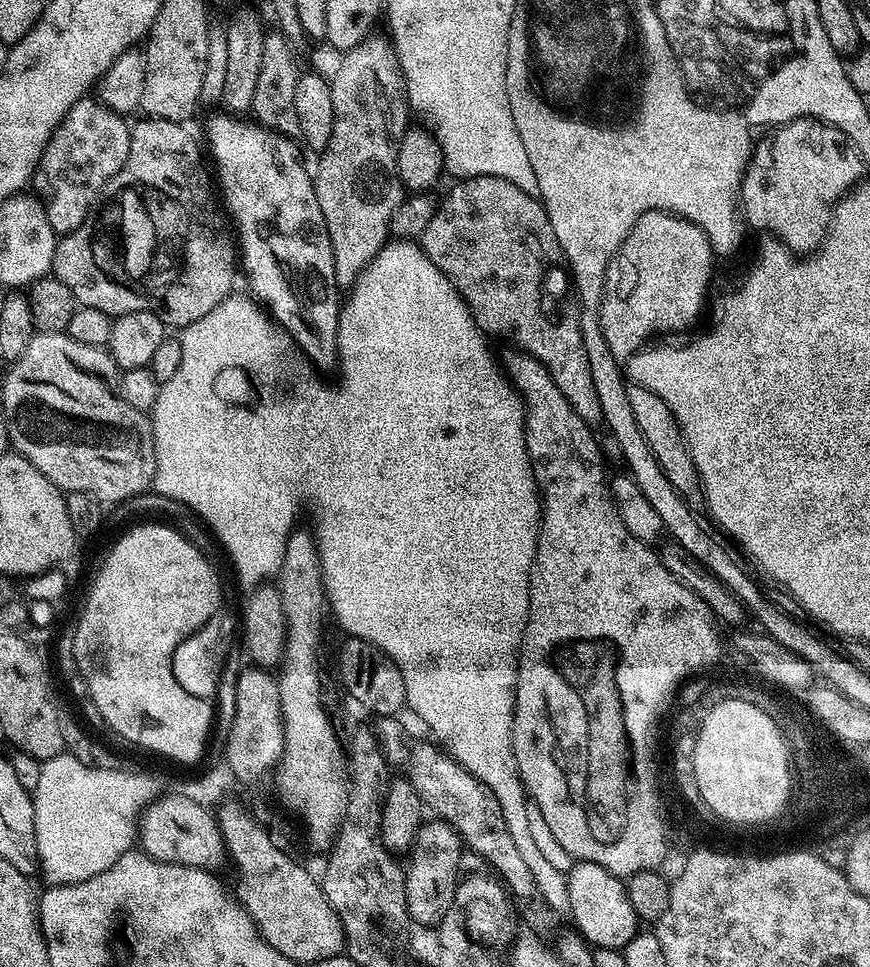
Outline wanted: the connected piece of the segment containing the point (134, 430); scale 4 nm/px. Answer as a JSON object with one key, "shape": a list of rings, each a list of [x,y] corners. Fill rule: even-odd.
{"shape":[[[67,331],[42,332],[33,336],[30,346],[26,346],[26,354],[22,354],[22,358],[15,360],[9,368],[12,369],[4,380],[4,408],[2,408],[2,415],[6,418],[8,427],[9,445],[34,466],[38,466],[38,470],[42,470],[42,474],[46,474],[46,478],[50,478],[54,486],[58,486],[65,493],[86,492],[105,505],[111,504],[111,506],[116,506],[131,496],[147,493],[153,487],[156,478],[156,451],[152,445],[152,421],[145,413],[134,410],[134,406],[127,404],[119,391],[114,390],[118,380],[118,369],[107,350],[82,346],[82,342],[74,342],[74,338],[70,338]]]}

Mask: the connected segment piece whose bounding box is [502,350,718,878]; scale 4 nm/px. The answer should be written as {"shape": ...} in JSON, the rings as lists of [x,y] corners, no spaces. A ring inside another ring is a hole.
{"shape":[[[508,350],[505,356],[502,356],[502,368],[506,373],[509,380],[516,386],[516,391],[520,394],[520,399],[524,402],[526,409],[524,414],[524,437],[526,438],[526,446],[528,447],[528,457],[532,463],[532,473],[536,479],[537,485],[540,490],[540,498],[542,501],[542,511],[540,514],[540,533],[536,539],[536,553],[534,554],[534,562],[532,563],[532,575],[528,578],[528,625],[524,628],[524,637],[520,643],[520,651],[518,653],[518,667],[516,670],[516,706],[512,709],[512,752],[516,755],[516,772],[519,779],[522,781],[527,795],[538,806],[538,810],[542,810],[542,818],[546,818],[547,824],[550,826],[550,831],[554,833],[554,838],[558,838],[558,843],[566,849],[566,854],[570,854],[573,861],[579,862],[585,860],[591,864],[597,864],[602,866],[606,870],[610,870],[610,874],[621,878],[627,878],[638,874],[642,870],[656,870],[659,869],[662,862],[662,854],[665,853],[664,840],[660,840],[660,820],[656,820],[656,808],[652,808],[652,788],[648,788],[648,764],[644,764],[644,752],[638,752],[638,746],[636,742],[632,740],[632,736],[628,734],[628,726],[632,730],[632,734],[640,734],[642,728],[646,728],[648,724],[648,702],[652,702],[650,696],[654,696],[654,700],[661,704],[666,705],[669,700],[669,693],[672,691],[672,687],[675,681],[678,681],[680,674],[684,672],[684,662],[682,662],[682,642],[698,642],[700,640],[700,630],[704,628],[710,628],[710,624],[718,624],[715,616],[712,615],[712,611],[706,606],[706,602],[702,602],[702,598],[698,598],[698,594],[694,594],[684,583],[678,579],[674,574],[670,574],[670,570],[666,570],[666,566],[660,561],[657,549],[641,542],[638,538],[634,538],[634,534],[630,534],[630,530],[626,530],[626,526],[622,522],[622,518],[618,514],[616,509],[616,502],[612,499],[612,493],[609,485],[606,483],[606,476],[604,480],[604,469],[606,469],[606,463],[603,457],[600,455],[600,445],[593,438],[593,429],[586,422],[582,422],[582,418],[578,418],[578,414],[568,405],[566,398],[562,394],[562,390],[558,390],[558,386],[554,382],[554,378],[550,378],[550,374],[538,361],[533,359],[532,356],[519,350]]]}

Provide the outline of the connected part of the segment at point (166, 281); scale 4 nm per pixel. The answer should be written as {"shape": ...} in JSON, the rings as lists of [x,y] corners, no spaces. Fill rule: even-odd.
{"shape":[[[148,116],[143,119],[131,125],[130,154],[126,154],[126,162],[122,162],[122,170],[118,170],[118,174],[114,174],[114,178],[110,178],[110,182],[100,191],[96,203],[92,205],[92,210],[82,222],[82,226],[78,226],[73,232],[61,235],[57,239],[52,272],[56,279],[70,286],[70,294],[74,294],[77,305],[102,310],[107,316],[113,318],[125,316],[131,312],[154,312],[165,326],[172,327],[173,324],[176,330],[182,330],[190,322],[198,322],[202,314],[210,314],[210,310],[214,310],[214,306],[218,306],[218,302],[222,302],[233,291],[232,283],[236,280],[236,272],[238,276],[238,248],[234,243],[233,233],[222,215],[222,208],[218,203],[209,169],[208,172],[204,169],[200,148],[196,145],[195,138],[184,129],[187,127],[174,120],[160,120],[157,116]]]}

